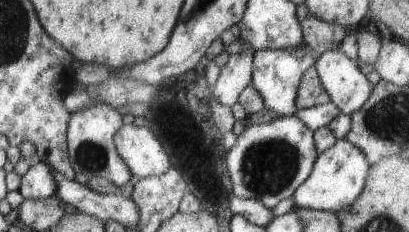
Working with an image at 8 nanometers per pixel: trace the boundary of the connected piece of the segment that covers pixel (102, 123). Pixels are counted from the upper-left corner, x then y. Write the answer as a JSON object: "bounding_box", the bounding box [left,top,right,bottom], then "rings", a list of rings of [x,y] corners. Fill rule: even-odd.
{"bounding_box":[67,98,132,192],"rings":[[[91,98],[90,105],[70,114],[67,132],[67,147],[69,148],[69,161],[76,174],[83,174],[90,178],[100,177],[109,180],[121,192],[132,175],[117,154],[113,136],[123,125],[123,115],[117,108]]]}

